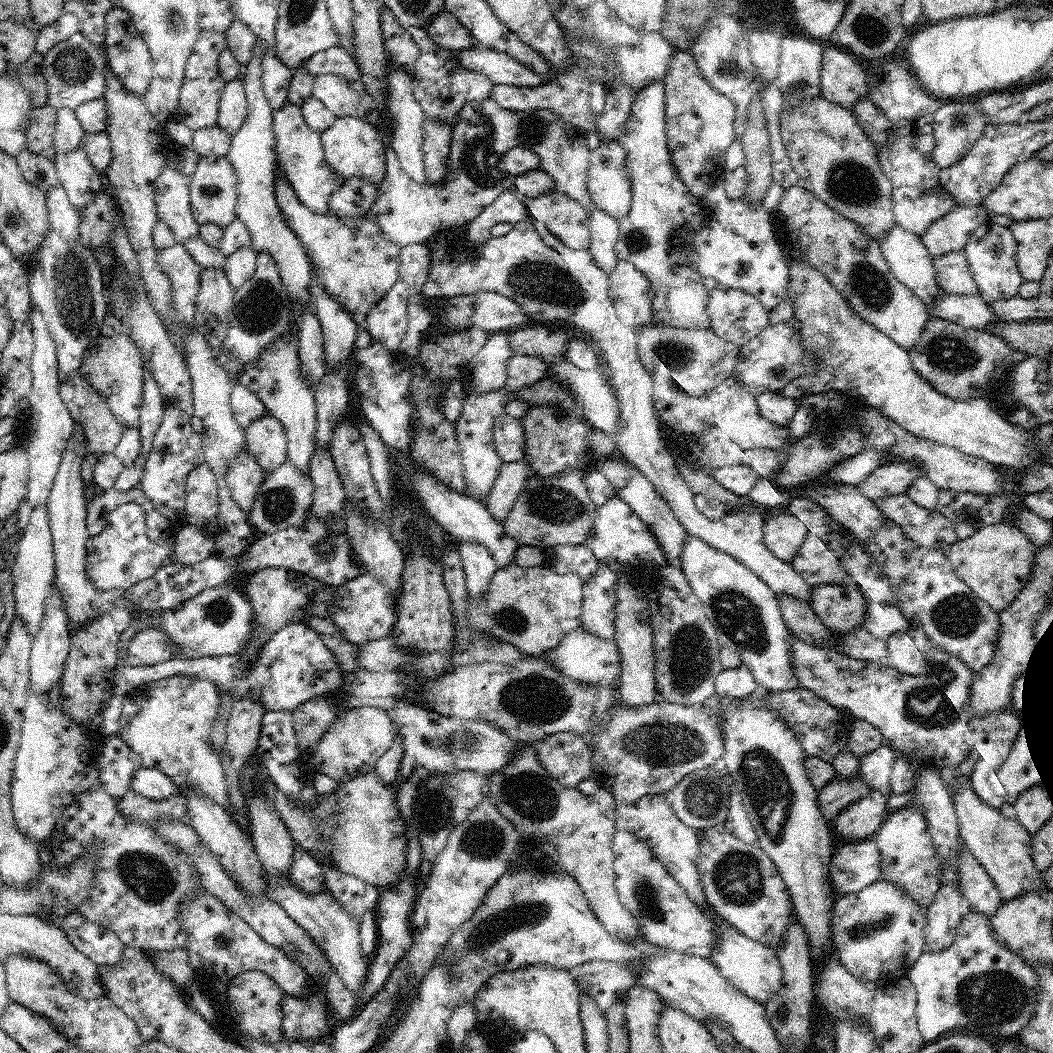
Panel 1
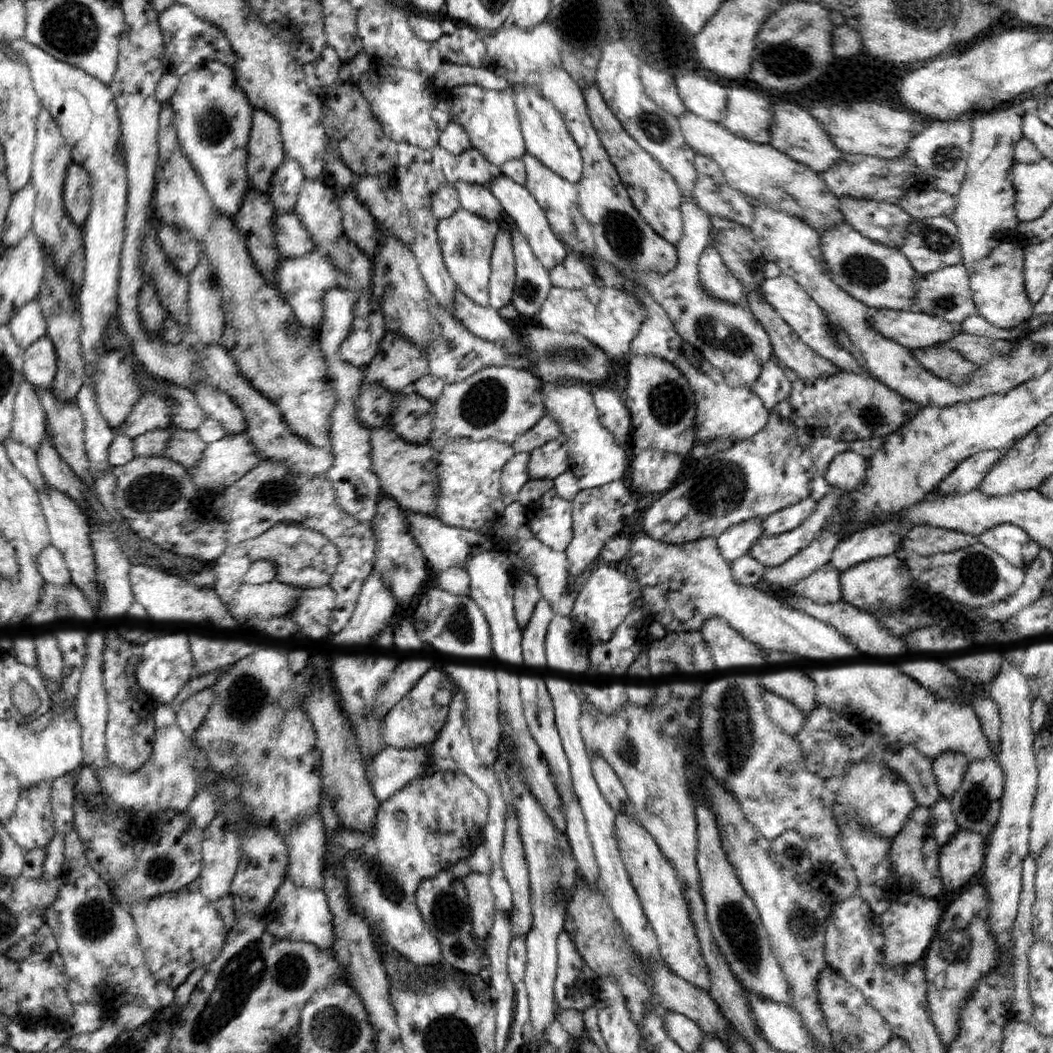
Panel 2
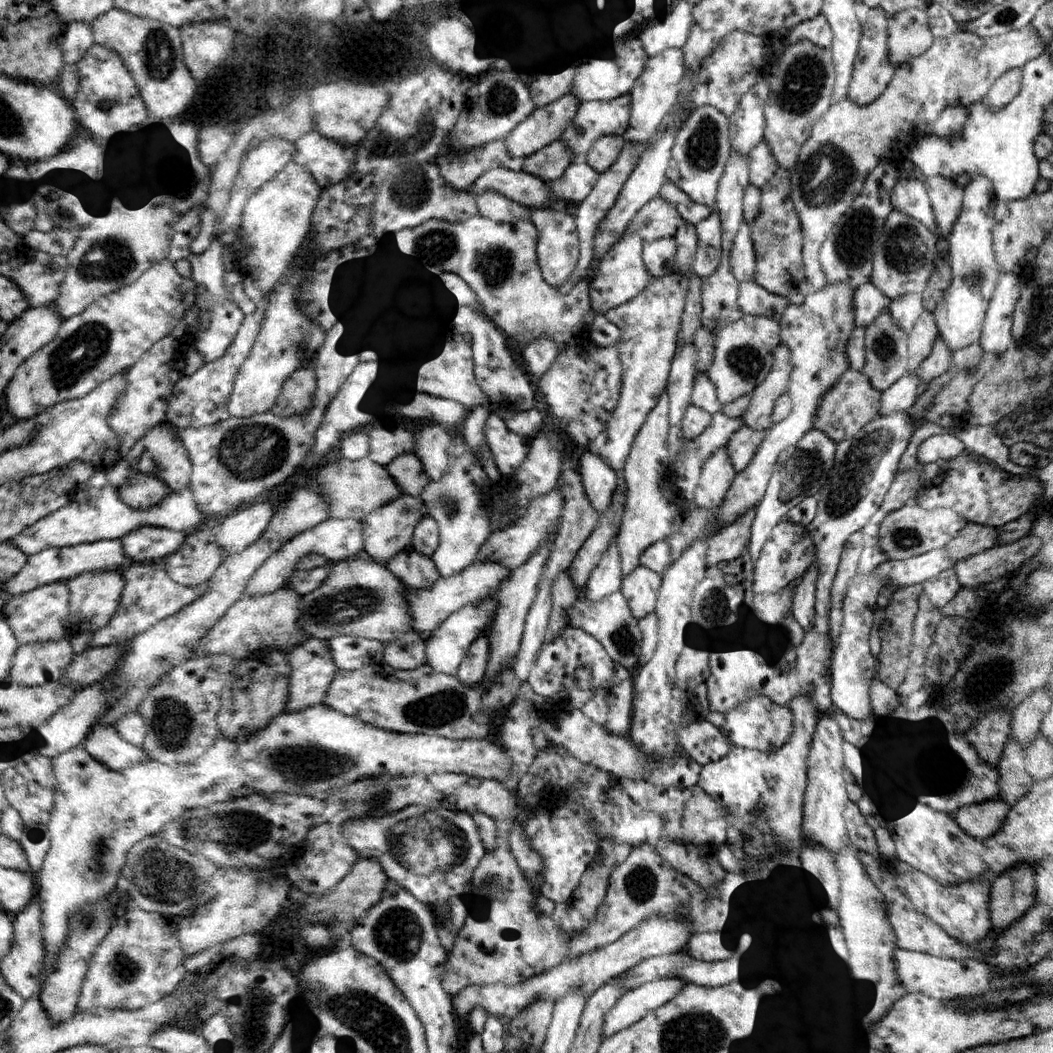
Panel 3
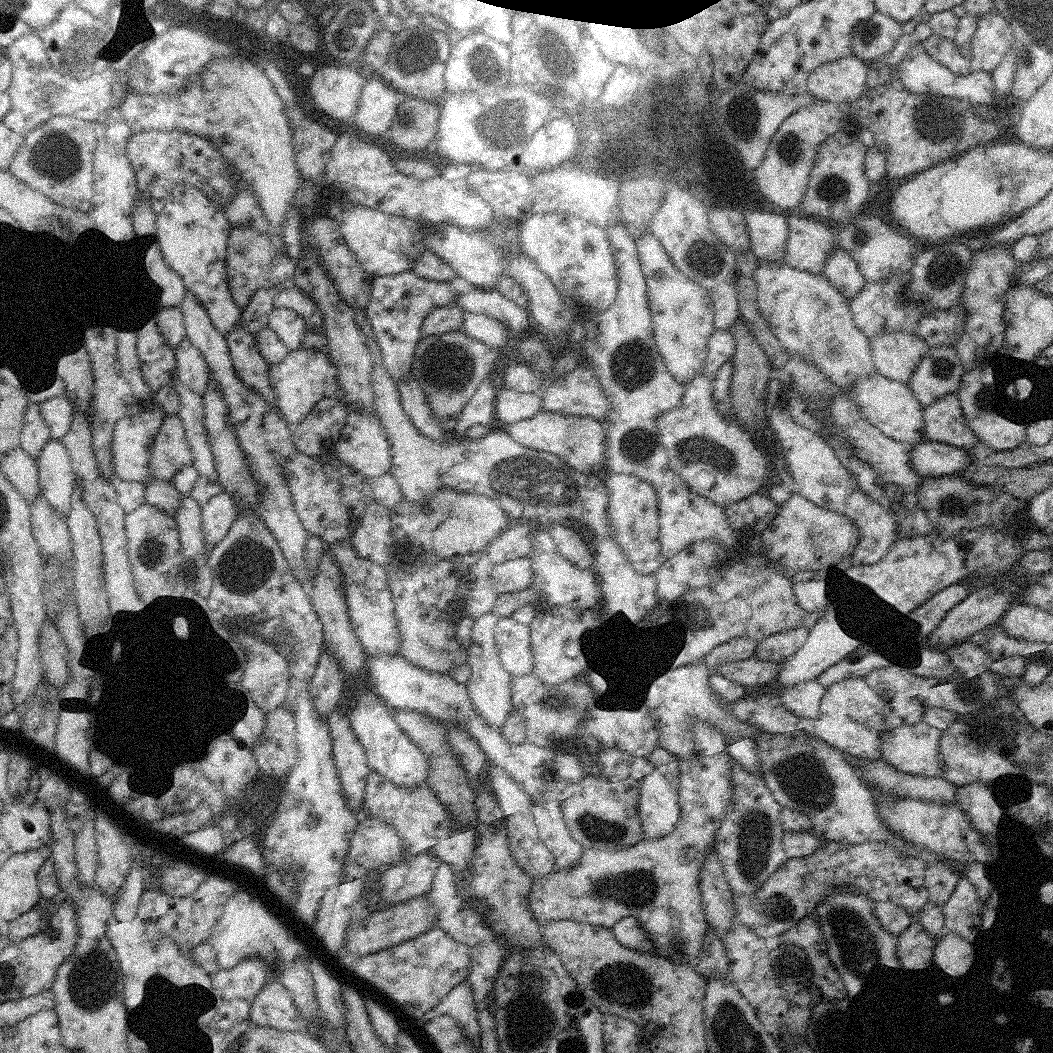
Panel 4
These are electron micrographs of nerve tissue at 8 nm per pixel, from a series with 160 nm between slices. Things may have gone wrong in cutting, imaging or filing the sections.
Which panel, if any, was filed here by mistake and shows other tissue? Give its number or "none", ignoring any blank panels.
none

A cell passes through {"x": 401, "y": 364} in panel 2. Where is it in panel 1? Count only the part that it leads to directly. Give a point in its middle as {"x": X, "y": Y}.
{"x": 485, "y": 161}

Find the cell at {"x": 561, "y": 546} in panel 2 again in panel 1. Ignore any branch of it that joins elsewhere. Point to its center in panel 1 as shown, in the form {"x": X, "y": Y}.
{"x": 509, "y": 438}

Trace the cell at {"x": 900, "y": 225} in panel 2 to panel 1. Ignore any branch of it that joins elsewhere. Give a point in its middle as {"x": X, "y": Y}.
{"x": 914, "y": 209}

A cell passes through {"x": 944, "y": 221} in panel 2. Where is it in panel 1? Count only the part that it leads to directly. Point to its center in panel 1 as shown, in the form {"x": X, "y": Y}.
{"x": 951, "y": 233}

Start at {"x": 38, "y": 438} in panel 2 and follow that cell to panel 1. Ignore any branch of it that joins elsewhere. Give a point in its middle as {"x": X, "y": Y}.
{"x": 69, "y": 134}

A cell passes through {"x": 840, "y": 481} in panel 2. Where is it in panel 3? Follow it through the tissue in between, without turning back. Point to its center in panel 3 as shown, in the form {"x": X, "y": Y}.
{"x": 140, "y": 491}

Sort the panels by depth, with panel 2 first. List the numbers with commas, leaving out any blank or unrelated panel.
2, 4, 1, 3

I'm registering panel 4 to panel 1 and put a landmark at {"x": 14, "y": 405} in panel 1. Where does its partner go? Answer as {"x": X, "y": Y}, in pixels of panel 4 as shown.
{"x": 16, "y": 699}

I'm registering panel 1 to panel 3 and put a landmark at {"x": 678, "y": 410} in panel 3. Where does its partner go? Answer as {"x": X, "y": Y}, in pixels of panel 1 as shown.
{"x": 276, "y": 260}

